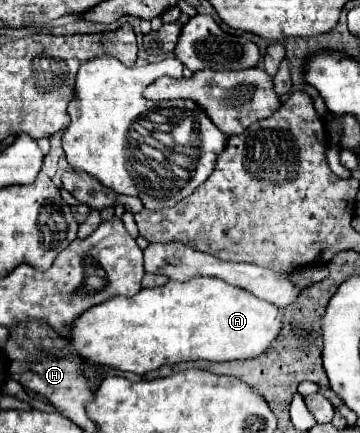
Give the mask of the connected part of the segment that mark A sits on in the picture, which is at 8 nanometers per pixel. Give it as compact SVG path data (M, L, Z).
M197 274L185 282L169 280L165 286L141 290L133 298L117 296L111 298L109 302L93 306L93 310L87 310L77 318L69 340L73 352L77 350L81 358L89 360L95 366L99 364L115 366L119 370L145 374L165 364L177 364L185 360L225 362L225 360L249 360L261 356L281 332L281 322L283 322L283 308L273 306L273 302L265 302L229 282L225 284L221 278Z

